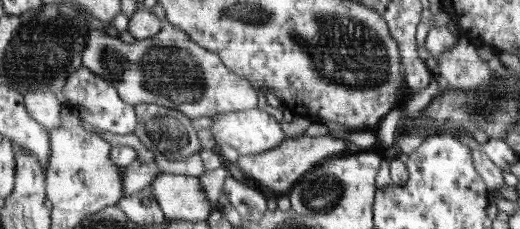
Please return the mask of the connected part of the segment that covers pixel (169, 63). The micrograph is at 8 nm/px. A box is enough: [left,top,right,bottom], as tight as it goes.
[83,22,262,120]

